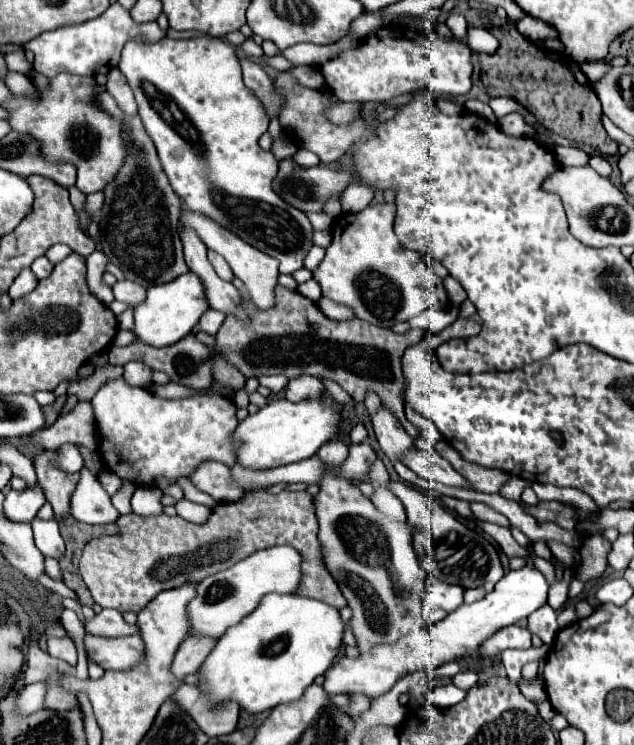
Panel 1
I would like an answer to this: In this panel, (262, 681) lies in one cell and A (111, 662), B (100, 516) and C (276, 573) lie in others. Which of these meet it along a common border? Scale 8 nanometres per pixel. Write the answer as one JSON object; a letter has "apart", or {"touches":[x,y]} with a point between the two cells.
{"A":"apart","B":"apart","C":{"touches":[255,609]}}

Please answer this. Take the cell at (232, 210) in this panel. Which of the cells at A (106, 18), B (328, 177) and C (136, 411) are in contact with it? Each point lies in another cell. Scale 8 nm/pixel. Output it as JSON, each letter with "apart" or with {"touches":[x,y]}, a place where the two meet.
{"A":{"touches":[138,39]},"B":{"touches":[280,196]},"C":"apart"}

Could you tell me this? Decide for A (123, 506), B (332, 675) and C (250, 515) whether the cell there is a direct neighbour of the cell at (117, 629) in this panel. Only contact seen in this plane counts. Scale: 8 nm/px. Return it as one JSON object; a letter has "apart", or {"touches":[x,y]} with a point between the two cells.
{"A":"apart","B":"apart","C":{"touches":[113,608]}}

